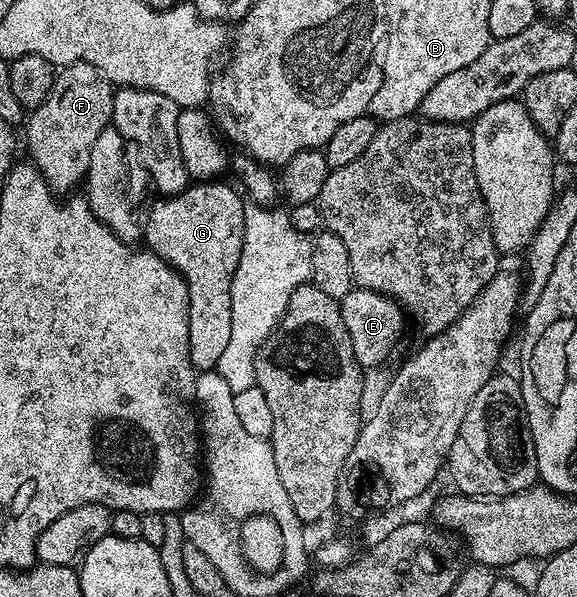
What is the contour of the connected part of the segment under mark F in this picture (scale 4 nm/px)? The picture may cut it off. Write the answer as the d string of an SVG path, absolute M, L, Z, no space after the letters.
M77 61L73 65L64 66L54 76L47 99L43 99L40 107L28 114L29 126L25 129L23 145L24 148L25 145L29 148L28 160L43 175L43 179L54 193L68 194L76 190L73 189L76 185L78 188L84 182L91 163L91 147L99 136L99 131L103 131L112 122L114 92L115 86L107 80L101 70L96 69L94 65L88 65L85 61Z

